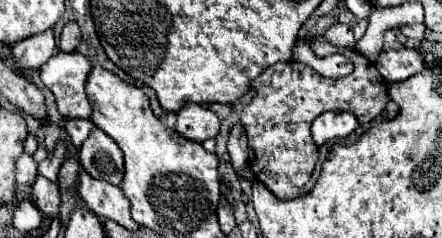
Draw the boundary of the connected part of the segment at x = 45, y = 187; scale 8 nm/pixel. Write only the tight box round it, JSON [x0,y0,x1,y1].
[33,175,61,219]

